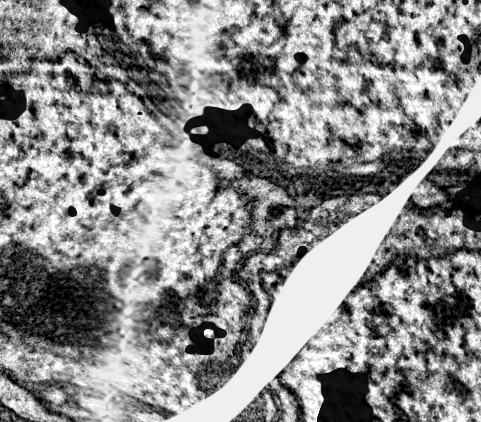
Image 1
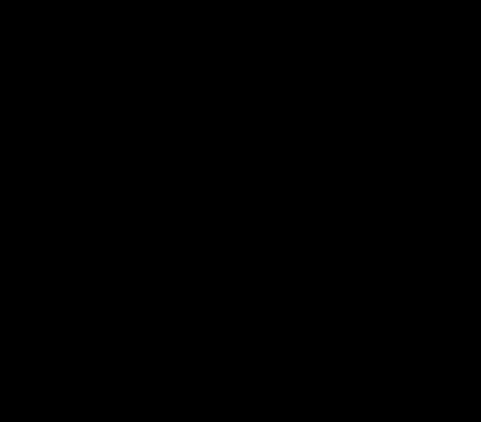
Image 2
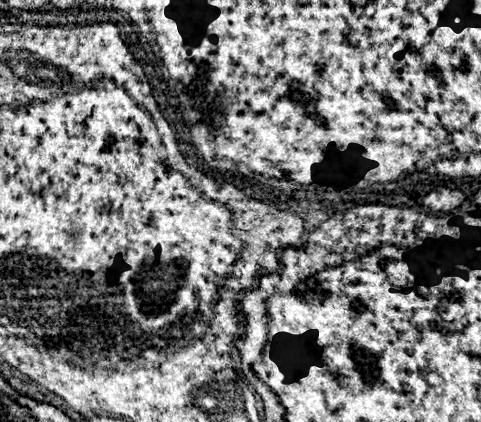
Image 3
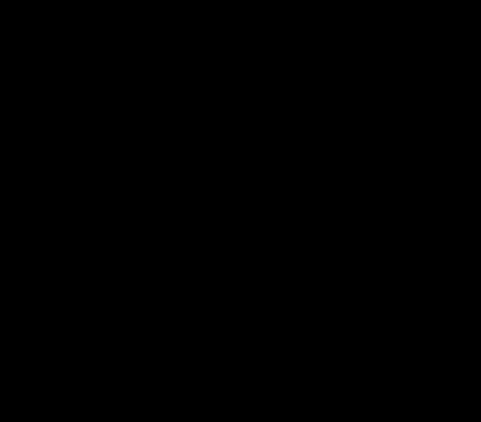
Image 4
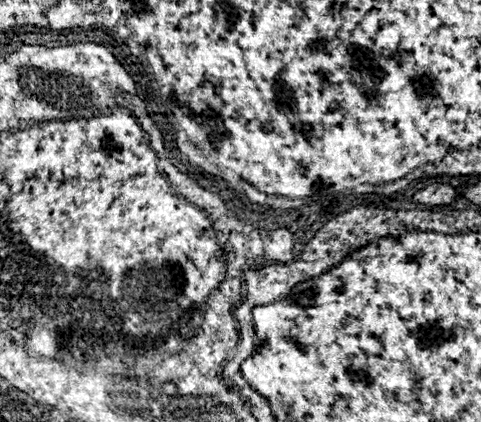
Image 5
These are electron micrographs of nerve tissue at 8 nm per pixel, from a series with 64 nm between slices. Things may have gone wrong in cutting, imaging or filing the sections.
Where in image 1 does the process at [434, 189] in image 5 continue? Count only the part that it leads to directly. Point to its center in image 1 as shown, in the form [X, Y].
[421, 192]

